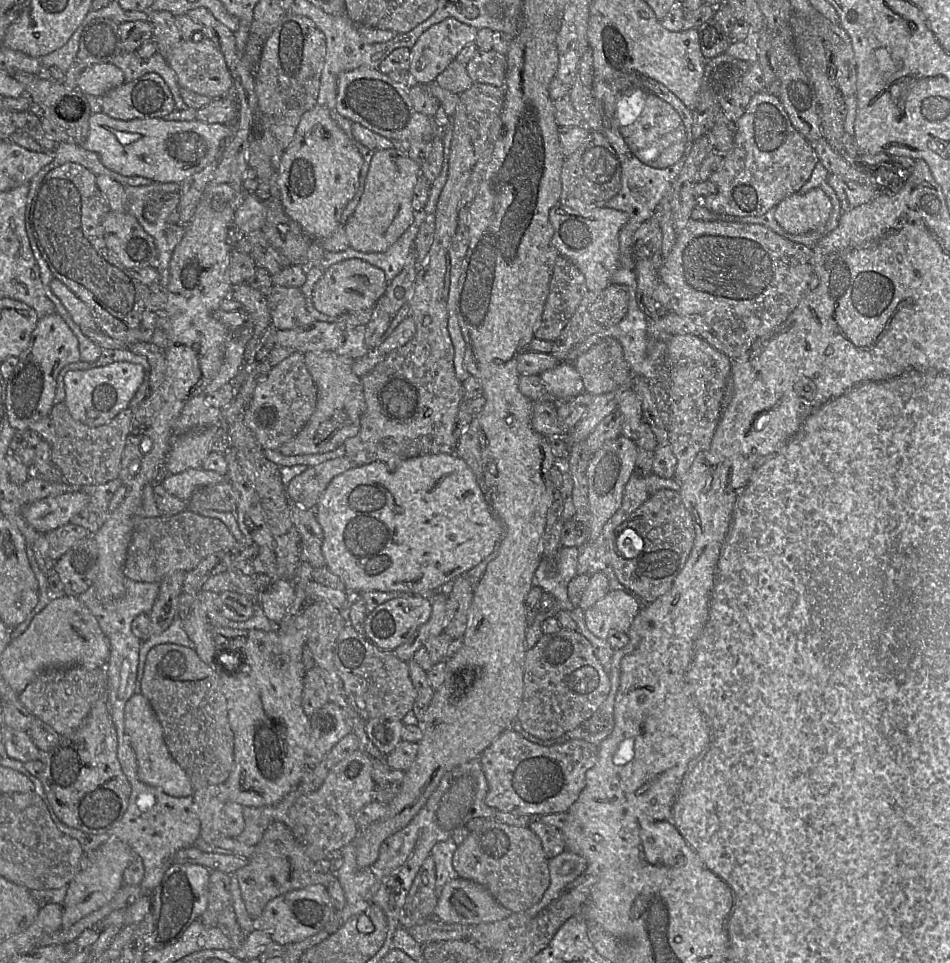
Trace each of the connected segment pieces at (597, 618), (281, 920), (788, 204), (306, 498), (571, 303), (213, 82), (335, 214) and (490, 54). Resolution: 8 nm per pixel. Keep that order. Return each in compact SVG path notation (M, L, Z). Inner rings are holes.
M610 590L602 599L584 611L588 630L606 640L615 631L627 633L643 603L631 594Z
M322 884L289 891L270 900L262 914L253 920L254 929L271 935L273 942L288 944L320 932L334 916L335 909L327 888Z
M813 188L804 194L793 193L776 206L776 222L790 234L805 234L828 220L832 210L829 197L820 188Z
M345 455L308 467L305 472L294 477L286 485L286 494L291 503L314 511L330 482L338 475L354 467L355 464Z
M560 255L554 265L549 294L535 337L556 340L587 291L584 275L575 264Z
M210 39L199 42L181 40L169 52L166 62L176 74L176 80L181 88L209 98L218 99L229 94L233 87L233 78L223 54Z
M317 104L301 116L294 140L281 156L277 184L281 192L285 213L297 222L310 238L309 265L319 265L319 261L325 252L318 241L332 236L338 226L342 225L342 213L347 204L354 198L359 187L363 163L363 157L358 149L333 120L327 107Z
M493 49L479 50L466 65L473 83L490 84L505 89L507 58Z

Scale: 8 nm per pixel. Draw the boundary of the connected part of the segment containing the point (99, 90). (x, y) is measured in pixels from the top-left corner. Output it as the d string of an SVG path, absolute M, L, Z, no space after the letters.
M101 63L89 66L80 74L78 89L84 94L102 97L124 82L121 69L111 63Z

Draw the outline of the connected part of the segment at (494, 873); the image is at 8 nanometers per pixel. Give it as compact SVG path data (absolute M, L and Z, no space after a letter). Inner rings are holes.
M494 818L488 819L478 830L470 831L457 847L452 864L460 878L484 886L500 905L512 912L523 912L537 904L550 885L548 859L539 837L528 826L508 825Z

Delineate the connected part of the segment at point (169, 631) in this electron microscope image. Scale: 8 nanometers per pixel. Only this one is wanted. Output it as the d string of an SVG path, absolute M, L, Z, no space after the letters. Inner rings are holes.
M175 618L171 625L162 633L151 636L147 640L142 641L139 652L139 664L134 693L141 692L141 682L144 674L146 658L149 651L158 645L169 643L195 649L194 642L188 637L183 628L183 623L179 618Z

